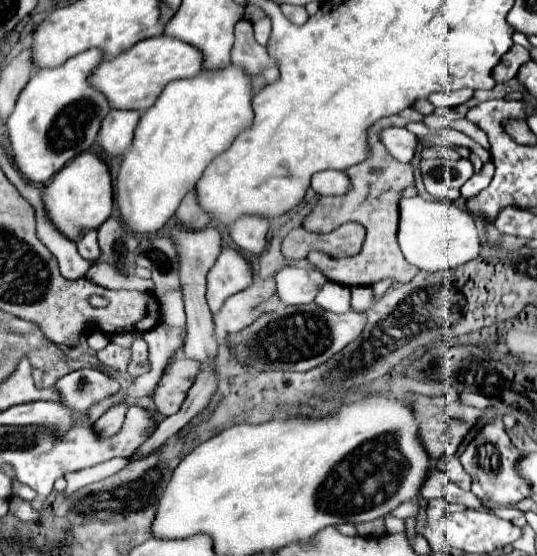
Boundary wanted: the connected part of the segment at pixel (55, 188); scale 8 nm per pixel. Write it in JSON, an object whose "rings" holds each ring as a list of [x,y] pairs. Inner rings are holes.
{"rings":[[[81,153],[81,157],[75,157],[51,179],[41,199],[47,211],[47,219],[57,227],[63,237],[77,243],[85,231],[99,229],[113,211],[113,187],[105,161],[97,153]]]}

